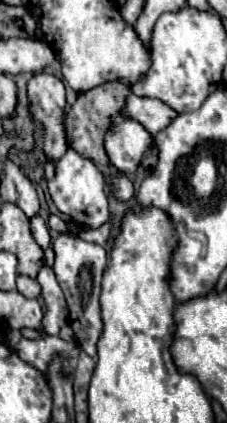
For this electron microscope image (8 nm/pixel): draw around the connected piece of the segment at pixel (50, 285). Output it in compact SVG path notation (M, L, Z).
M42 267L38 273L38 283L42 287L42 297L46 303L44 319L40 329L20 329L26 339L40 339L46 335L58 335L58 331L68 323L68 307L64 301L64 293L56 281L56 275L50 267Z

